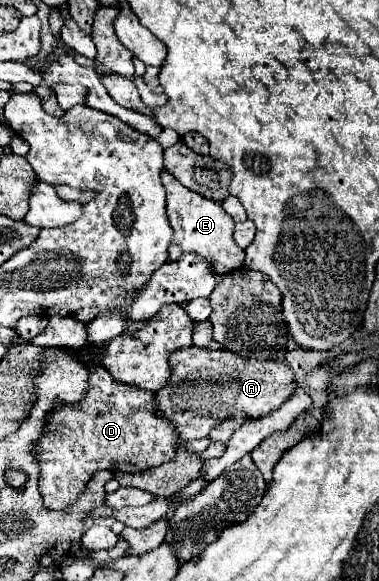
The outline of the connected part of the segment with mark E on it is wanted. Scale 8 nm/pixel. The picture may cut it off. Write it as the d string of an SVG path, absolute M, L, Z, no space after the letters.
M161 172L163 186L167 190L167 218L173 228L173 240L169 246L171 260L177 260L183 252L193 252L215 264L219 274L229 274L243 266L245 252L233 240L233 218L221 208L221 204L203 198L197 192L181 186L169 172Z

